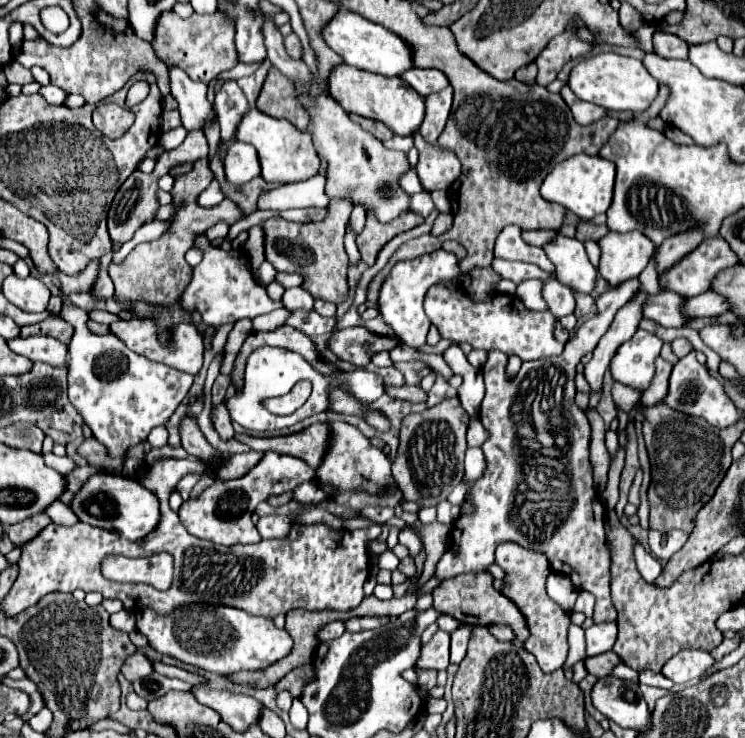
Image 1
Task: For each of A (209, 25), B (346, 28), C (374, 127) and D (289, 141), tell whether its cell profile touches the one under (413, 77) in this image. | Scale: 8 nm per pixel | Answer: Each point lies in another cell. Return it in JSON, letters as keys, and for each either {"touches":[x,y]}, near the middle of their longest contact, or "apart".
{"A":"apart","B":{"touches":[405,71]},"C":"apart","D":"apart"}

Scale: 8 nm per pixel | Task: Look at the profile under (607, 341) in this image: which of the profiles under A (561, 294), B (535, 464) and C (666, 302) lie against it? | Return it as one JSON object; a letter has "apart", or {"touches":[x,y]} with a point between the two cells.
{"A":"apart","B":{"touches":[613,319]},"C":{"touches":[643,306]}}

